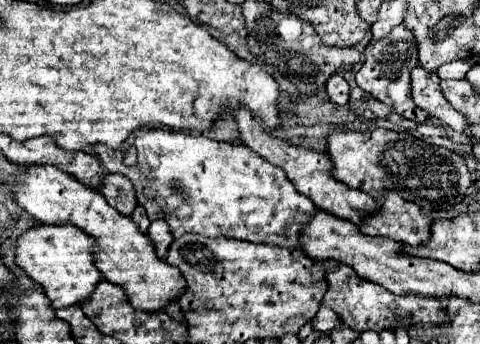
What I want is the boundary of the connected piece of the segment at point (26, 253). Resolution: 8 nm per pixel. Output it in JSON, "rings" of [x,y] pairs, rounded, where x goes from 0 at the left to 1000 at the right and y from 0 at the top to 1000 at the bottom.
{"rings":[[[113,651],[113,657],[75,657],[54,669],[33,698],[33,767],[92,837],[92,855],[104,866],[108,895],[138,895],[179,872],[196,826],[213,814],[208,785],[196,773],[192,750],[196,698],[150,651]]]}

